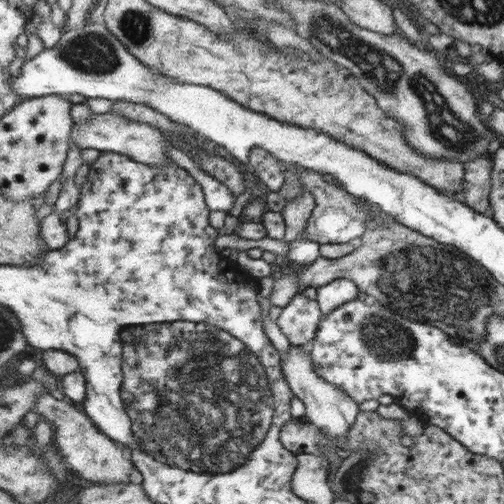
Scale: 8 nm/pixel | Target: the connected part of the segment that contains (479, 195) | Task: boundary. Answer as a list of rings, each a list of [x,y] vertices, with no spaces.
[[[489,158],[475,159],[464,163],[464,182],[459,190],[457,199],[475,211],[482,213],[490,206],[488,196],[491,188],[492,161]]]

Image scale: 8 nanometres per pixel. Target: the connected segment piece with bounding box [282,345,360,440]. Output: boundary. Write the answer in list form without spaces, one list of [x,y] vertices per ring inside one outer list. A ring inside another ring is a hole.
[[[290,346],[287,355],[282,359],[283,372],[286,374],[294,394],[305,404],[305,419],[320,429],[331,440],[344,440],[351,430],[351,425],[359,413],[359,405],[351,400],[346,390],[327,382],[315,372],[315,365],[310,353],[305,353],[301,347]]]

